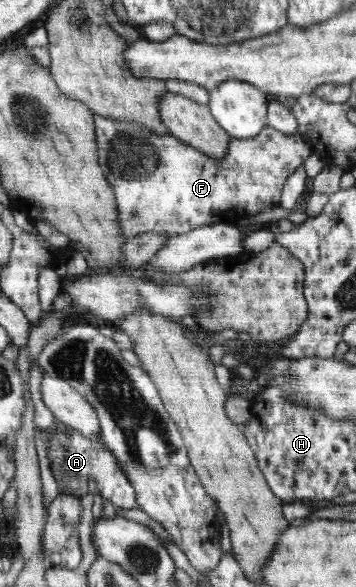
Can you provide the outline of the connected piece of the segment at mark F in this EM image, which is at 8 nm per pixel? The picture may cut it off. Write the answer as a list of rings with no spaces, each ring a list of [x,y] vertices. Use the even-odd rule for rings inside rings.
[[[91,111],[99,147],[99,166],[111,184],[120,209],[120,228],[127,238],[154,232],[176,236],[213,224],[233,223],[245,216],[255,215],[280,205],[286,179],[304,164],[312,151],[301,135],[284,134],[270,126],[264,127],[256,137],[230,138],[223,162],[214,162],[208,154],[189,146],[170,134],[154,134],[136,126],[136,122],[118,122]]]

